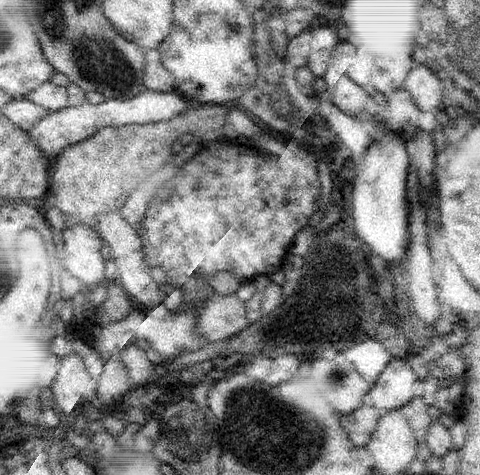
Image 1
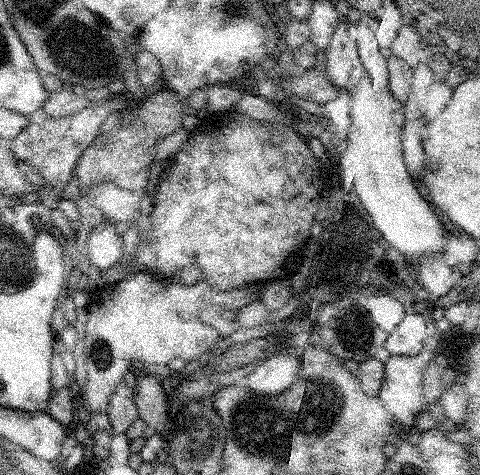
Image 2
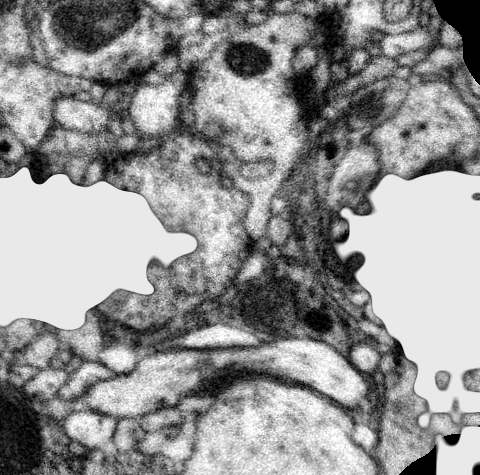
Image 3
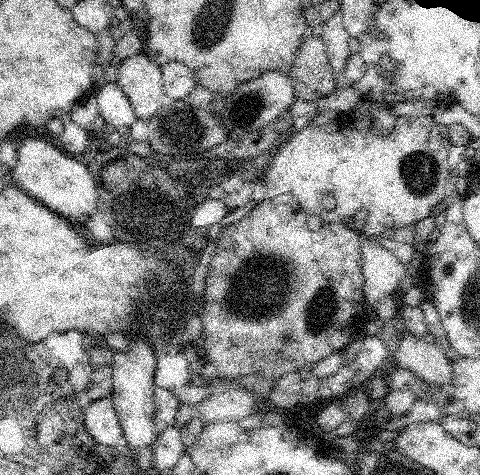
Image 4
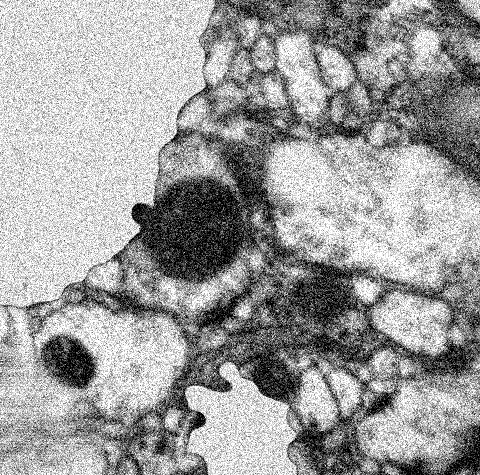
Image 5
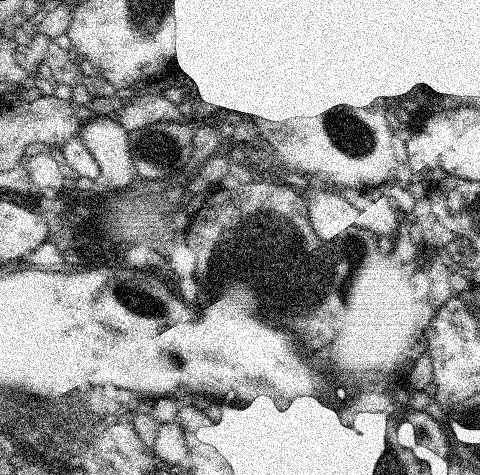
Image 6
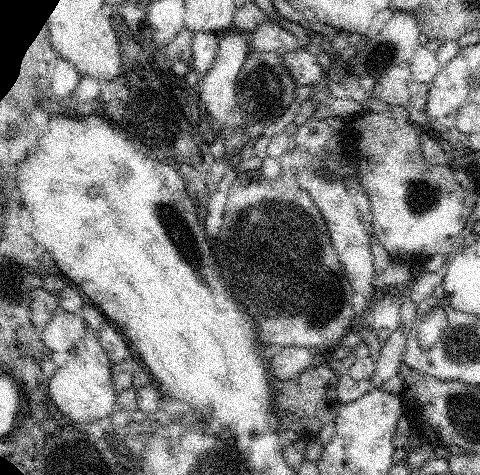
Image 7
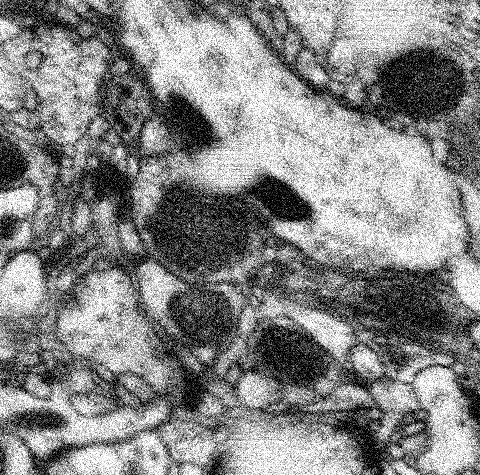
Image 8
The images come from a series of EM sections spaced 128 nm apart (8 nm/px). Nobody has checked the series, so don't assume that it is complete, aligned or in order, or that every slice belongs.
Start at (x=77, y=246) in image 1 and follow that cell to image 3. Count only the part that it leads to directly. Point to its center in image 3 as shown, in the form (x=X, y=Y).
(x=153, y=110)

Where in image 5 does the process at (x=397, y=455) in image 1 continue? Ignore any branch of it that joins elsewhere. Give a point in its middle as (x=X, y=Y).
(x=315, y=403)

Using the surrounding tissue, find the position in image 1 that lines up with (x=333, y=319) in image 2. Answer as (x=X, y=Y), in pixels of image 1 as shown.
(x=312, y=359)

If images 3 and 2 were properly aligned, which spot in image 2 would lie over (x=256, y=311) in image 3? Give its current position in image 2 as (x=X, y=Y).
(x=345, y=220)

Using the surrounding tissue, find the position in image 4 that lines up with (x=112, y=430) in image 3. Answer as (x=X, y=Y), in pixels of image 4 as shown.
(x=99, y=400)

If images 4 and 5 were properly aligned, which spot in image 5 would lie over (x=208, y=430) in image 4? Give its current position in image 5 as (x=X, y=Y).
(x=230, y=75)

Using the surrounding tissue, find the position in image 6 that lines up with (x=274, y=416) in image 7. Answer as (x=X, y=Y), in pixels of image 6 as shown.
(x=376, y=385)

